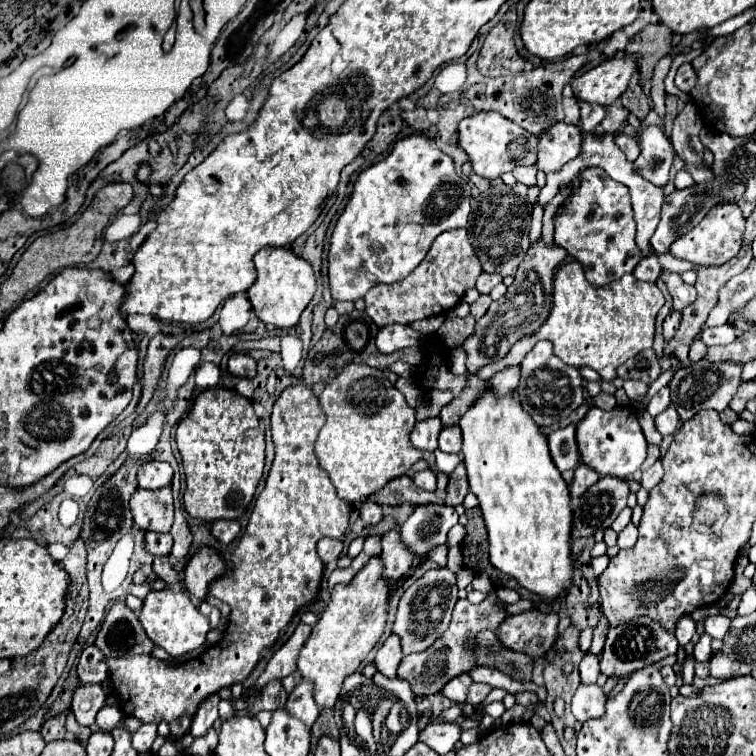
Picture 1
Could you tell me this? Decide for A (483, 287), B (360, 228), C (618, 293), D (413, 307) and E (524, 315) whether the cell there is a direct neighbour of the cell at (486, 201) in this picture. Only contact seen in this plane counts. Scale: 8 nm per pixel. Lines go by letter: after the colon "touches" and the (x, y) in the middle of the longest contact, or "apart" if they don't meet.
A: touches (494, 272)
B: touches (469, 213)
C: apart
D: touches (473, 250)
E: touches (521, 260)

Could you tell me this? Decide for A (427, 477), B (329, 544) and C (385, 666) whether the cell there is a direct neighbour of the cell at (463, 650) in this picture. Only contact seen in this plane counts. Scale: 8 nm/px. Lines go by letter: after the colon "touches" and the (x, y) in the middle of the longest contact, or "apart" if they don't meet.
A: apart
B: apart
C: touches (398, 666)

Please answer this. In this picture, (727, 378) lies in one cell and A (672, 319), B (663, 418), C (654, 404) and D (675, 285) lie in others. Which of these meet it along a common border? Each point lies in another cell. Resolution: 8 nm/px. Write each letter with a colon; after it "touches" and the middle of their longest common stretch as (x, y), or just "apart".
A: apart
B: touches (676, 412)
C: touches (669, 394)
D: apart

